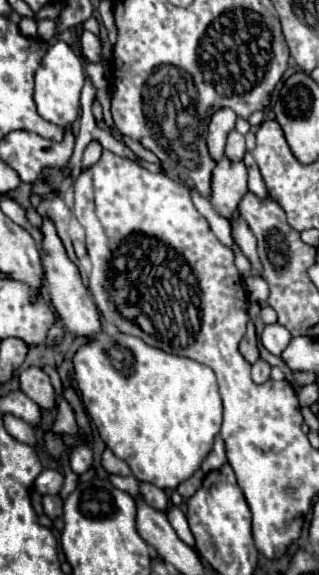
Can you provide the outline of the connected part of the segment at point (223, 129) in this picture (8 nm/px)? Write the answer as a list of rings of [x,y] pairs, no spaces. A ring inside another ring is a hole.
[[[217,111],[217,115],[213,115],[209,123],[209,135],[207,135],[207,149],[211,159],[219,161],[223,157],[225,141],[227,135],[235,129],[235,121],[237,117],[233,115],[233,111]]]

